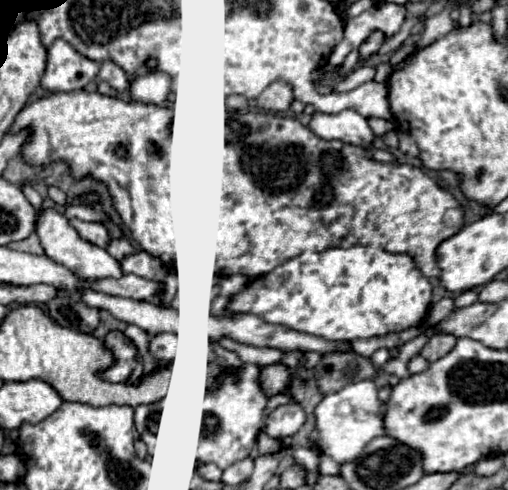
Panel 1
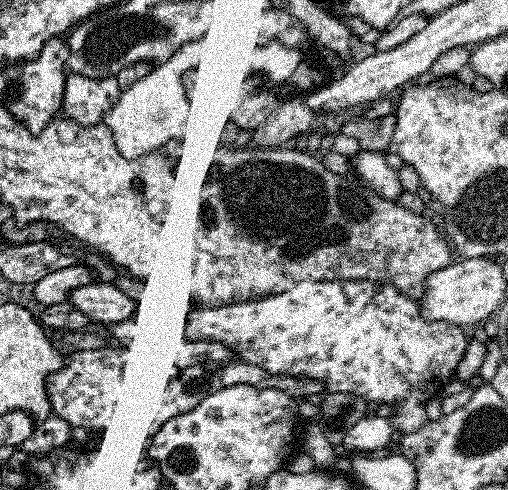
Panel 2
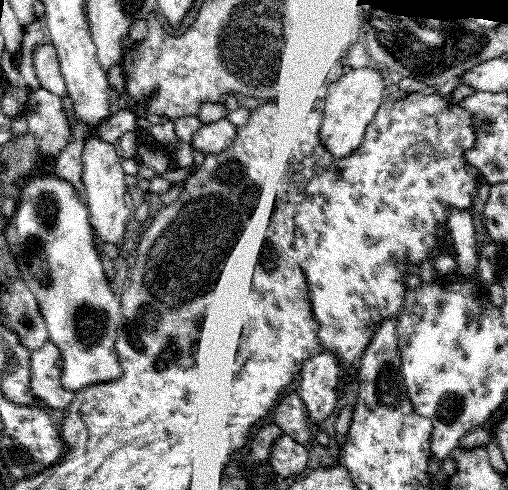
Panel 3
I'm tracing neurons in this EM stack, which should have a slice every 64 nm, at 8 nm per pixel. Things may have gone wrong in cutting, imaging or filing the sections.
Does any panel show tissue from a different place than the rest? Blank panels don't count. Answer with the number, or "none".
none

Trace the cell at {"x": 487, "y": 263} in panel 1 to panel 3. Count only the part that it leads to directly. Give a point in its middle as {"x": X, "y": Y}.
{"x": 356, "y": 96}

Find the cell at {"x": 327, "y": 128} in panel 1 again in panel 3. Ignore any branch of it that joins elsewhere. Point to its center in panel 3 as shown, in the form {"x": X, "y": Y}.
{"x": 210, "y": 139}

